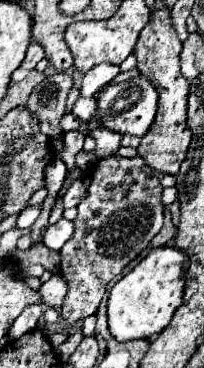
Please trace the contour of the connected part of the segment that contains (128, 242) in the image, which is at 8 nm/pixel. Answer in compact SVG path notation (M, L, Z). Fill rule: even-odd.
M118 154L98 160L92 168L92 184L88 188L88 196L78 204L78 216L74 220L76 230L74 236L62 246L60 256L60 270L68 284L68 296L60 308L60 316L68 324L82 322L84 318L96 314L100 300L104 296L104 290L108 282L118 276L148 244L150 240L160 232L162 228L162 212L164 204L160 202L162 186L160 186L162 174L152 170L140 156L136 158L122 158Z

